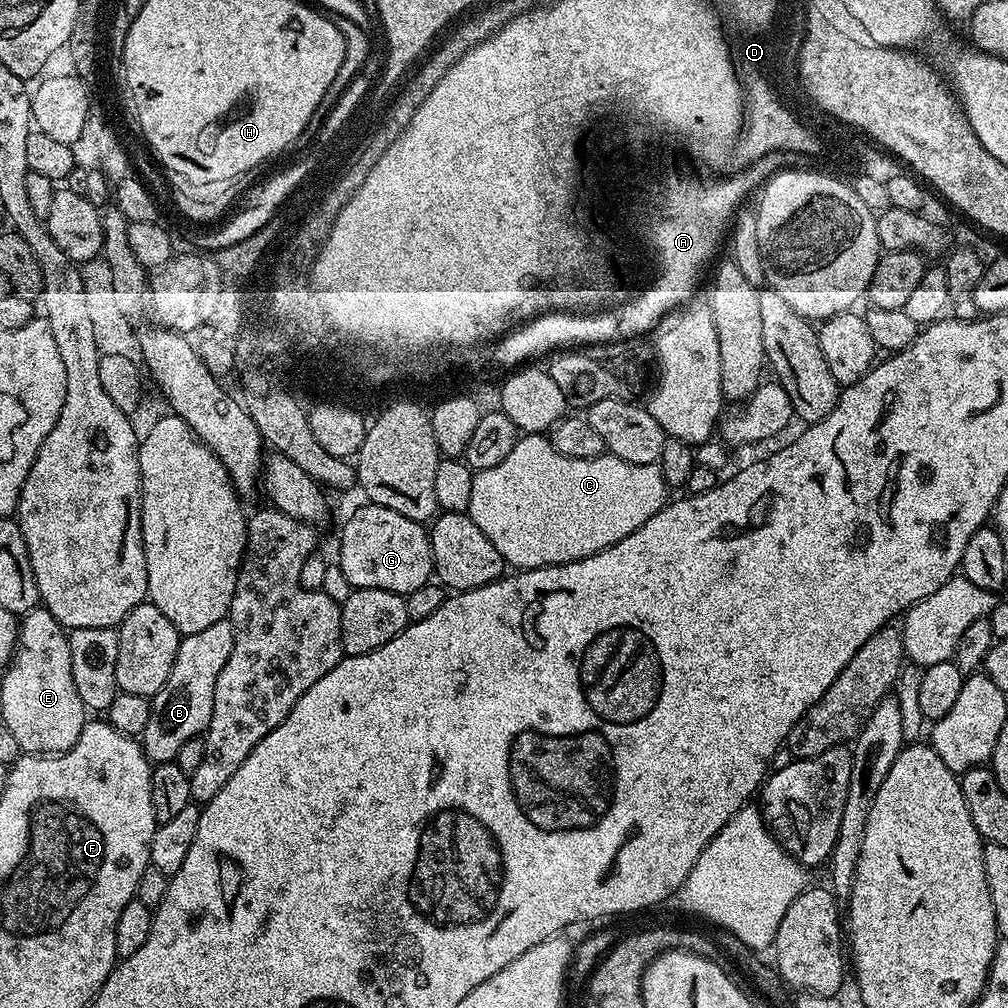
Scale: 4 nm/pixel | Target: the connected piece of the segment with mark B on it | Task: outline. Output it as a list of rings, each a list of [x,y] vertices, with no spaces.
[[[227,618],[214,622],[214,626],[206,626],[206,630],[198,630],[198,634],[181,639],[166,686],[150,697],[150,722],[146,722],[142,747],[153,765],[175,761],[178,750],[207,729],[214,710],[214,682],[218,674],[222,674],[222,666],[226,666],[230,650],[234,650],[234,634],[232,622]]]

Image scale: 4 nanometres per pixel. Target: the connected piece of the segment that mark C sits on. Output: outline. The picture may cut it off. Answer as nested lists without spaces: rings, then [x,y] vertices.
[[[524,434],[498,466],[475,473],[467,513],[474,526],[490,538],[494,550],[502,554],[505,565],[512,567],[513,564],[516,570],[549,568],[593,556],[622,542],[622,538],[634,534],[638,526],[650,522],[650,518],[664,508],[669,499],[668,492],[670,488],[664,482],[659,463],[628,464],[611,454],[566,458],[566,454],[558,454],[558,450],[554,450],[547,435]]]

